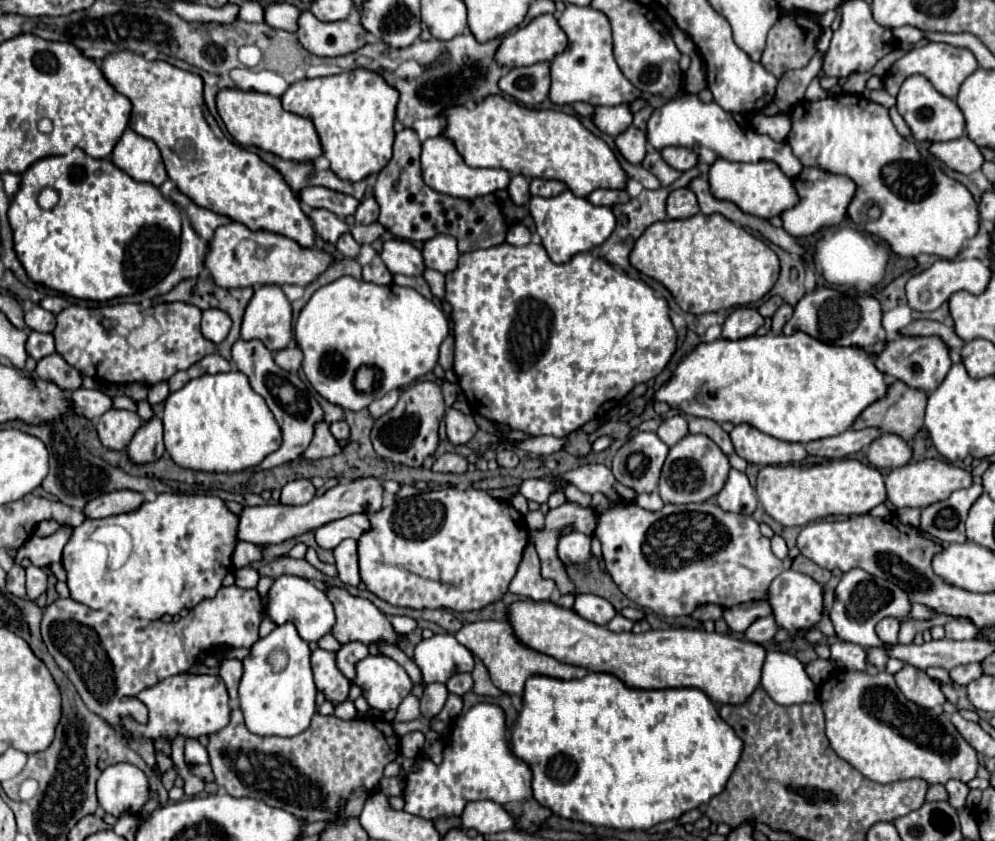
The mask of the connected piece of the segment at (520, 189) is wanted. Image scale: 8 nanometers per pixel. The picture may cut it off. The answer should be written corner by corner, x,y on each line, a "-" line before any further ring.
511,175
511,181
509,181
509,197
515,205
525,205
529,199
531,199
531,193
529,193
529,179
523,177
523,175

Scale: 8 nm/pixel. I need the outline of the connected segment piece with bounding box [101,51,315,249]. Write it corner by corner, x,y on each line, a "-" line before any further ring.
131,51
113,53
101,65
107,81
133,103
129,127
157,143
169,179
195,205
243,223
251,231
271,231
309,249
315,231
285,177
251,153
231,143
203,101
203,79
165,61
147,61

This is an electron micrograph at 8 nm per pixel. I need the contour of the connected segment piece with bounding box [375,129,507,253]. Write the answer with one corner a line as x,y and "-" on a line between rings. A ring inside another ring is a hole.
413,129
399,131
393,145
393,157
381,169
375,183
375,199
381,207
379,223
387,227
393,233
393,237
411,243
423,243
439,233
453,235
459,243
461,253
489,249
493,245
503,243
507,233
507,223
501,215
497,197
485,195
485,197
475,197
475,201
471,201
471,199
455,199
429,189
421,179
419,155
421,155
421,141
417,133
-
489,203
491,203
491,215
489,215
-
473,205
475,205
475,215
473,215

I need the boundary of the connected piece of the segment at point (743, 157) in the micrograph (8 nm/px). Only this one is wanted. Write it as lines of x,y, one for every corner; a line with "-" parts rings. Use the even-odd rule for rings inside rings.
685,93
679,99
673,99
665,103
663,107
655,109
649,123
647,123
647,141
657,149
665,149
669,145
681,145
681,147
695,147
703,161
711,161
711,153
717,157
723,157
727,161
761,161
763,155
767,161
775,161
787,177
797,177
803,169
797,157
793,157
791,147
787,143
775,143
767,135
757,135
751,129
751,139
747,141
749,129
743,115
727,113
717,103
701,103
697,95

